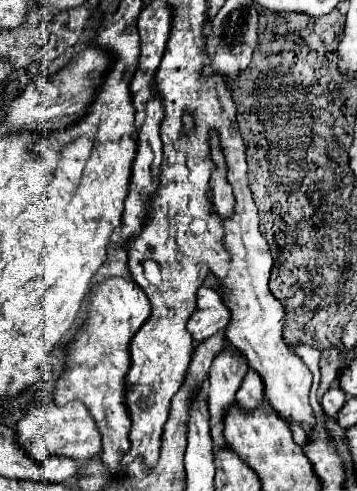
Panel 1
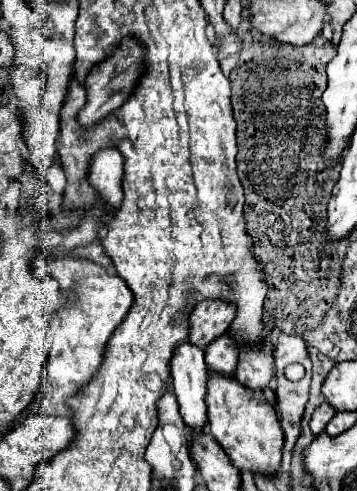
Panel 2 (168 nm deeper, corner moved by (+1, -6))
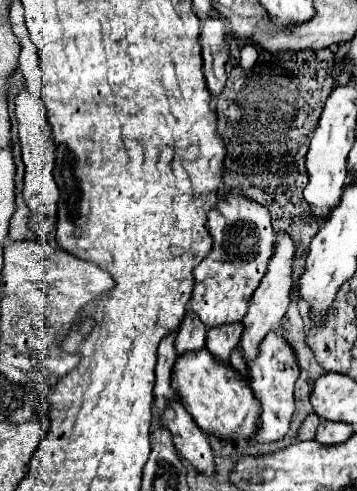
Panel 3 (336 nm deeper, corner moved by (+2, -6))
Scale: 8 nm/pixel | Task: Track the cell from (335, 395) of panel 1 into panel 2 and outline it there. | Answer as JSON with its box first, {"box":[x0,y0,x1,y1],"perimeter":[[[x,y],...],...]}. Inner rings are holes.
{"box":[310,402,336,434],"perimeter":[[[328,402],[320,404],[320,406],[314,410],[314,414],[312,414],[312,422],[310,422],[312,432],[314,432],[314,434],[324,432],[326,424],[332,420],[332,416],[334,416],[334,414],[336,414],[336,410],[334,410],[334,408],[332,408]]]}

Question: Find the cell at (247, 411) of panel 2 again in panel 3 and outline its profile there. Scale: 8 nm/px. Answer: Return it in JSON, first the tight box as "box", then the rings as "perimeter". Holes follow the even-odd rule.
{"box":[173,348,259,440],"perimeter":[[[203,348],[203,352],[189,352],[187,356],[177,356],[173,364],[173,388],[179,392],[179,398],[187,412],[195,418],[197,426],[219,438],[247,438],[251,440],[257,432],[259,422],[259,402],[255,400],[249,382],[233,370],[229,364],[223,364]]]}

